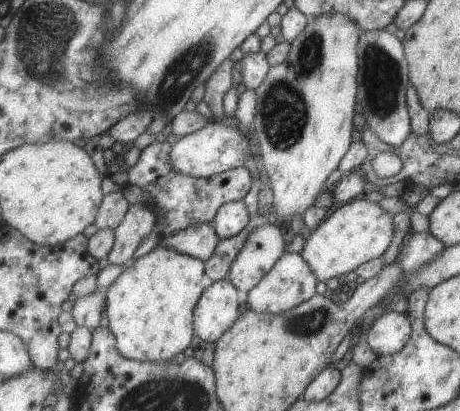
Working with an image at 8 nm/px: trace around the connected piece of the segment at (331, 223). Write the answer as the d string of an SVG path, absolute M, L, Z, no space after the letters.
M362 196L337 207L313 231L304 236L299 255L315 274L316 281L349 273L367 260L378 258L393 237L392 215L382 211L377 203L369 203Z

